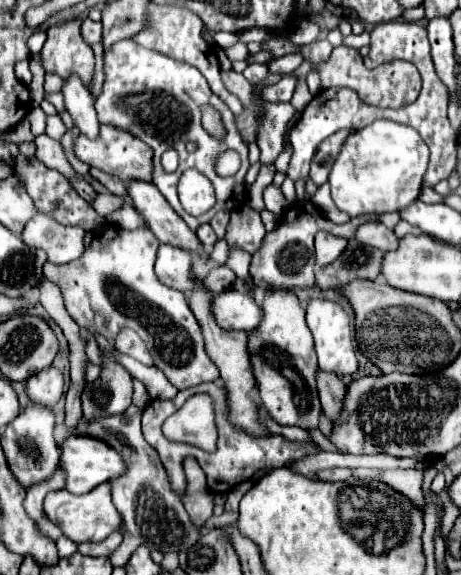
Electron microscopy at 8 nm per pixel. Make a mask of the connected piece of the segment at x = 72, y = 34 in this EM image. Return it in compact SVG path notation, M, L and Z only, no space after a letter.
M76 16L50 26L42 60L46 72L56 72L60 78L68 78L76 72L88 86L94 72L94 54L80 34L82 22L84 18Z

